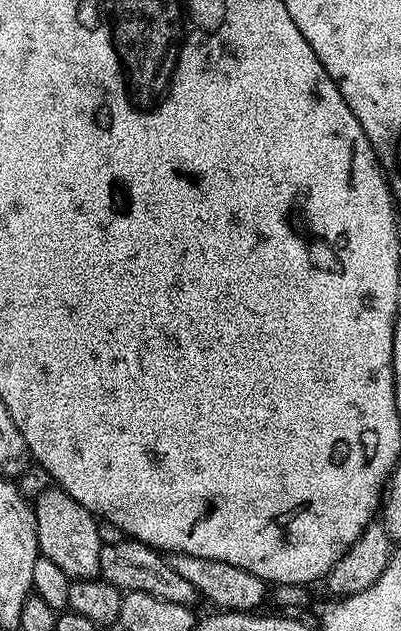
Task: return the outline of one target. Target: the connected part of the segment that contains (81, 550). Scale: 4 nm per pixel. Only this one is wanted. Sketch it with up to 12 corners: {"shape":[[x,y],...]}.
{"shape":[[56,486],[32,509],[40,555],[73,580],[99,573],[95,517]]}

